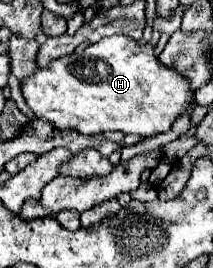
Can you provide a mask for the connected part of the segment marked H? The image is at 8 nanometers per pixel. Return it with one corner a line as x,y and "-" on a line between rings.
121,35
105,37
83,49
77,57
77,67
73,53
37,69
21,83
21,93
35,117
53,123
61,131
75,129
83,135
121,131
151,137
167,133
193,101
189,81
173,73
173,69
165,69
149,43
137,45

